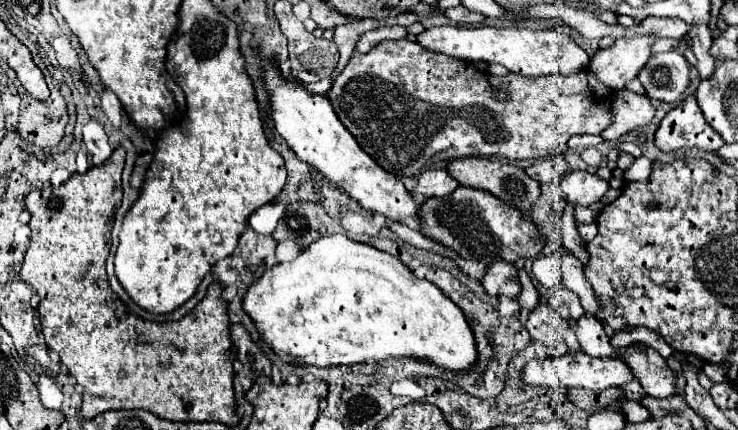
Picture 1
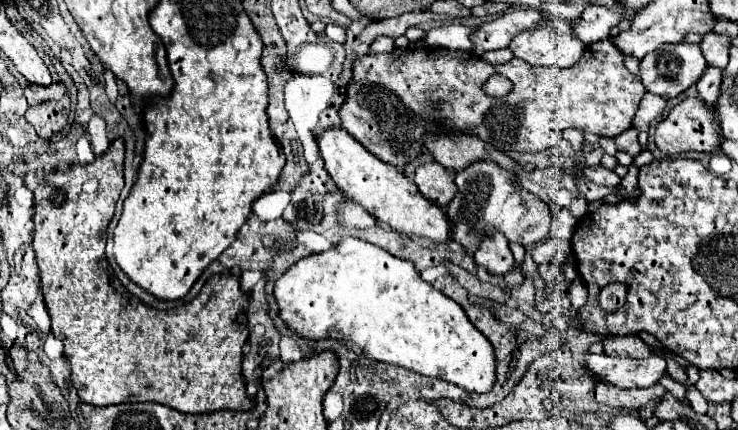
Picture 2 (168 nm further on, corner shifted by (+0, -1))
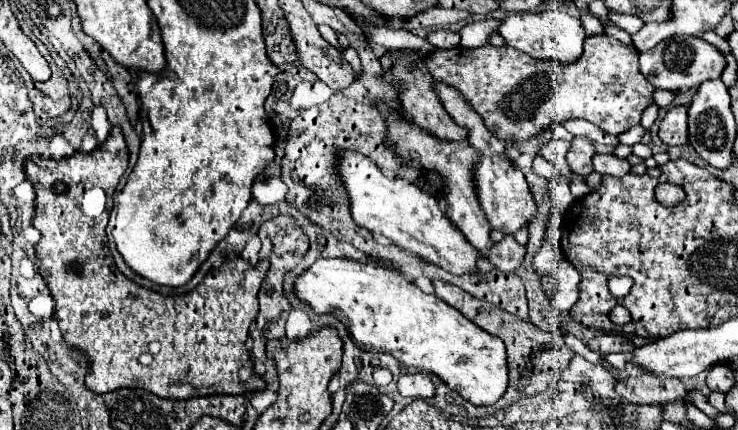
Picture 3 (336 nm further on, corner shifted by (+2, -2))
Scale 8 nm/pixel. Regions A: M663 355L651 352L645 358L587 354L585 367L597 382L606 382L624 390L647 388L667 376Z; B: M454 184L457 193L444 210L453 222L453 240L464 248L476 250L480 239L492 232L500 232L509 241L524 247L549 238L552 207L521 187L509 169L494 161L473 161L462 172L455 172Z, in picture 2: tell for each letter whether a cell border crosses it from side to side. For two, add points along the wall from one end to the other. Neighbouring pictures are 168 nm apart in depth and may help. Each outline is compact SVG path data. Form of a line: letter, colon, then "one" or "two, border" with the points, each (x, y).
A: one
B: one

